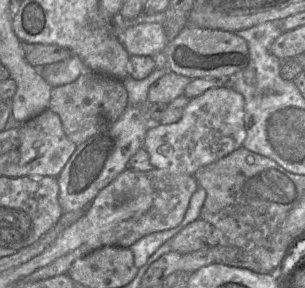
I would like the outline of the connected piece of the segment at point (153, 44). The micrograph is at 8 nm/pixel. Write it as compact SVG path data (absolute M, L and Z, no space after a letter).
M157 22L128 26L121 31L119 39L130 56L153 57L164 51L169 43L163 26Z

